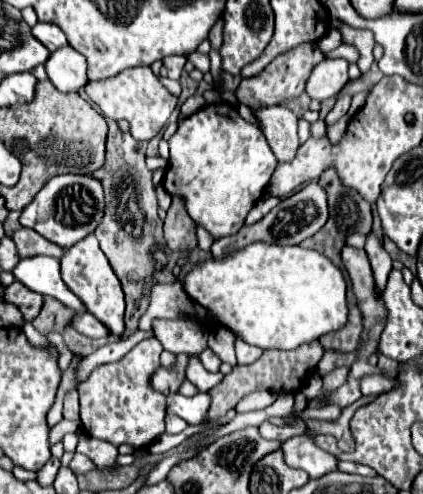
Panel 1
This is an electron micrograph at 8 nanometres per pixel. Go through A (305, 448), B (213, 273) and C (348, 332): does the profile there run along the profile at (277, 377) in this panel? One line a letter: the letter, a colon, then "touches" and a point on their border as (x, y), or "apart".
A: apart
B: touches (291, 348)
C: touches (322, 344)

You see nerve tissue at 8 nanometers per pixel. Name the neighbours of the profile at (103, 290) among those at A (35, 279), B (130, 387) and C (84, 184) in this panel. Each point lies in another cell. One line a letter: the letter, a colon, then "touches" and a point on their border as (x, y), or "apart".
A: touches (68, 287)
B: apart
C: touches (79, 240)

